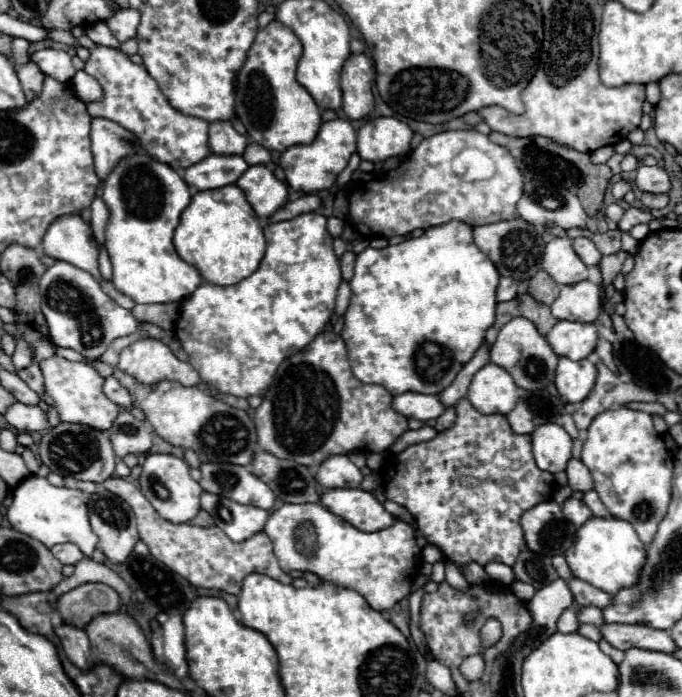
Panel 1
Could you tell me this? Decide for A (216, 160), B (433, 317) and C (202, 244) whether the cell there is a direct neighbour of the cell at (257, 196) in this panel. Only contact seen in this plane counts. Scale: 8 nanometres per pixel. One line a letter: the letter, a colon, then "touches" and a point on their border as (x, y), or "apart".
A: touches (241, 174)
B: apart
C: touches (249, 203)

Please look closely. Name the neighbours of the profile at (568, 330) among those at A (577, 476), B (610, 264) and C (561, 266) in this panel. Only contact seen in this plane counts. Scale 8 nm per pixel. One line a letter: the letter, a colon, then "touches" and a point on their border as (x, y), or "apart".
A: apart
B: apart
C: apart

